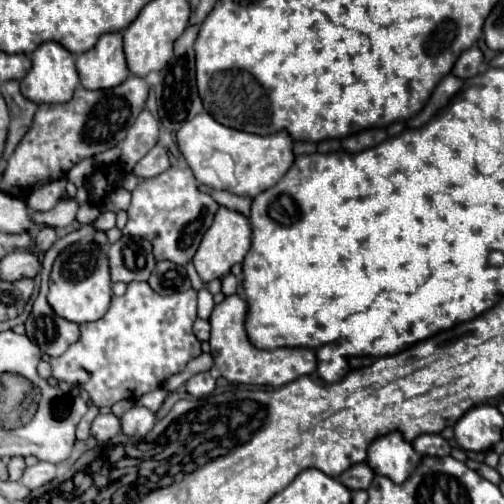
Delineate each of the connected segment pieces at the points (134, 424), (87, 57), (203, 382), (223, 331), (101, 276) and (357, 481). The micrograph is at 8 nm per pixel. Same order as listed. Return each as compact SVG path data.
M132 406L122 418L122 432L128 436L142 438L156 424L156 414L146 406Z
M104 34L92 50L76 56L76 70L86 90L106 90L124 82L130 72L122 52L122 34Z
M202 372L202 374L196 374L192 376L188 382L186 382L186 390L188 394L196 396L196 398L202 398L202 396L208 396L212 394L212 390L216 388L216 380L210 372Z
M232 294L226 296L224 302L220 302L212 316L212 356L214 366L220 370L220 374L238 384L258 384L258 386L284 386L292 382L292 378L300 378L304 374L316 372L316 352L310 348L276 348L276 350L260 350L256 348L246 334L244 320L246 320L248 304L242 296Z
M76 242L68 246L64 252L60 252L50 274L50 292L48 292L48 302L58 316L76 324L94 322L106 314L110 300L112 300L112 282L104 246L100 246L98 242L84 242L84 244Z
M362 462L362 464L356 464L356 466L348 468L340 476L340 482L350 490L366 490L370 486L372 478L374 478L374 470L366 462Z

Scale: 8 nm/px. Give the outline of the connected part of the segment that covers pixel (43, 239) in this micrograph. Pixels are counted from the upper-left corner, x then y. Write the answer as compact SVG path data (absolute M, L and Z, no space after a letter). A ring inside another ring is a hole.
M44 226L44 228L38 232L38 236L36 236L36 248L38 248L40 252L46 252L46 250L56 242L56 240L58 240L58 238L56 238L54 228Z

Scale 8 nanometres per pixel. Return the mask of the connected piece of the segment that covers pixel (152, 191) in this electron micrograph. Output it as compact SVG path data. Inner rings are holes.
M168 168L156 178L142 180L132 192L128 208L128 224L124 234L140 236L152 242L156 260L170 260L176 264L188 264L198 250L204 232L210 228L218 210L216 200L196 188L196 180L190 168Z

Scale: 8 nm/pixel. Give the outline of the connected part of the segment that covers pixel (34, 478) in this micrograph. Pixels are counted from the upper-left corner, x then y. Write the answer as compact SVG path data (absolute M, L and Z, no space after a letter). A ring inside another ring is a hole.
M38 462L38 464L34 464L34 466L30 466L30 468L24 470L24 476L22 476L20 482L22 482L24 486L28 486L30 490L34 490L34 488L44 486L44 484L50 482L52 478L56 478L56 472L58 472L56 464Z

